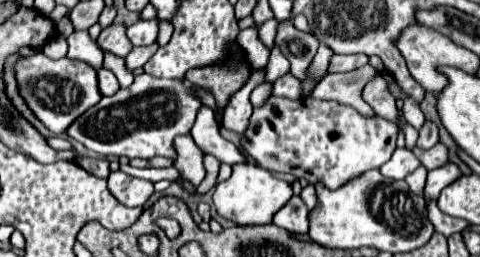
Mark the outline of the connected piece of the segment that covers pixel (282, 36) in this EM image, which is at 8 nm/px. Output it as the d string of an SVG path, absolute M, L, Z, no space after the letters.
M279 21L277 47L291 61L309 61L315 55L319 41L311 33L295 29L291 21Z

